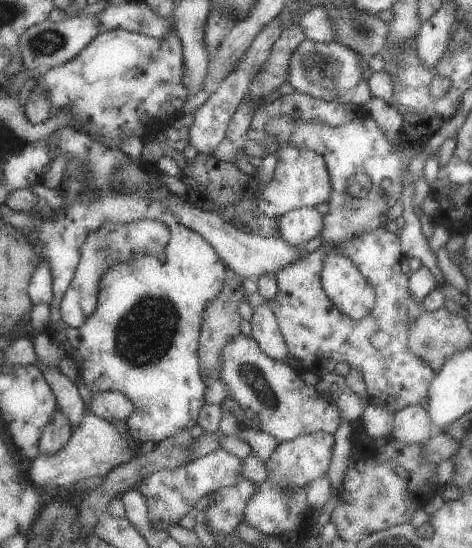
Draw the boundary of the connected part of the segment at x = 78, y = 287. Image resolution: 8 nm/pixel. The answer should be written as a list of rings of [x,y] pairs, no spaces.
[[[149,218],[137,219],[125,223],[104,222],[93,229],[79,245],[79,258],[72,271],[67,290],[61,297],[58,313],[61,320],[70,327],[78,327],[95,308],[98,295],[98,282],[105,270],[118,262],[125,262],[135,255],[155,255],[162,258],[164,246],[167,244],[169,231],[160,222]]]

